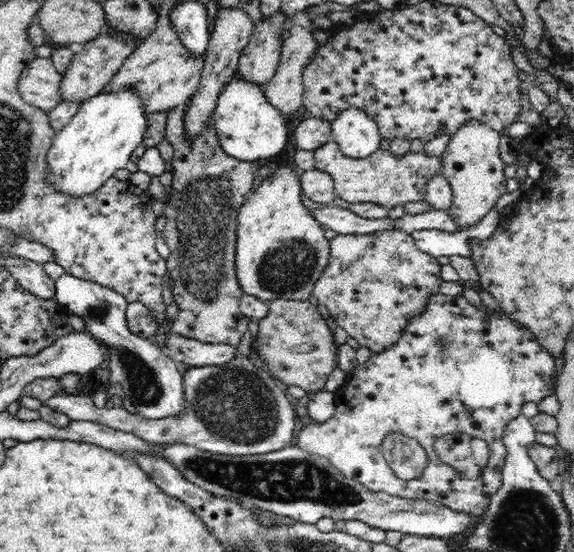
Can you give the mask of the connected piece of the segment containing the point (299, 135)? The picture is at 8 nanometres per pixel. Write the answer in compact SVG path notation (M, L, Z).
M304 117L302 121L298 122L293 134L298 150L314 151L333 141L331 122L324 121L322 118Z

